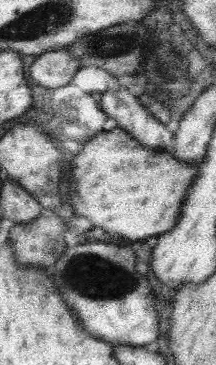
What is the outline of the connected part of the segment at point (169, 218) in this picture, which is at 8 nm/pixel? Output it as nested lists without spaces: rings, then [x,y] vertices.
[[[117,127],[110,131],[98,132],[77,148],[76,154],[71,157],[66,176],[69,199],[64,207],[65,214],[73,212],[77,217],[87,219],[92,228],[102,229],[106,235],[118,235],[128,241],[156,237],[176,225],[184,194],[196,175],[197,165],[180,163],[173,153],[142,147]]]

